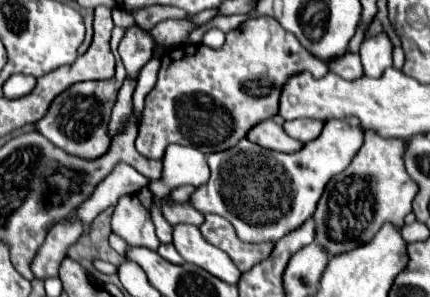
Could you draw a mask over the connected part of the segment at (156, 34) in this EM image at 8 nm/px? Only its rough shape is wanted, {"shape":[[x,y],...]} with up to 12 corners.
{"shape":[[188,18],[162,20],[151,30],[155,45],[178,46],[198,26]]}

